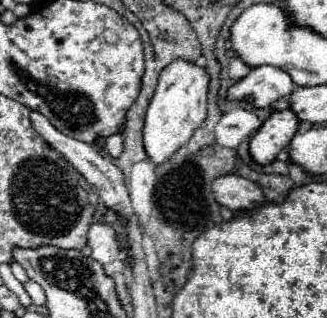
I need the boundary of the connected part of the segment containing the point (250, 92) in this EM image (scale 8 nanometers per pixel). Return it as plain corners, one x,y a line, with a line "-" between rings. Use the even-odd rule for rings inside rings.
262,65
230,87
228,99
248,99
254,107
270,107
274,101
290,95
292,91
294,81
286,71

